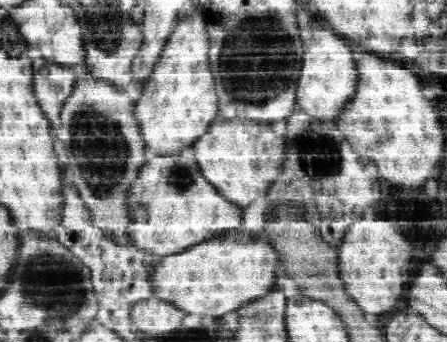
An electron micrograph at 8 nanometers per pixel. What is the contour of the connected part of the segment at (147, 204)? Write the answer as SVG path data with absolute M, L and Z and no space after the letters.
M184 148L170 155L157 155L145 163L131 190L132 212L135 212L135 226L132 228L132 240L136 246L147 252L167 256L187 251L200 242L218 238L244 224L244 208L237 206L235 200L229 200L211 180L207 179L198 164L195 149Z

